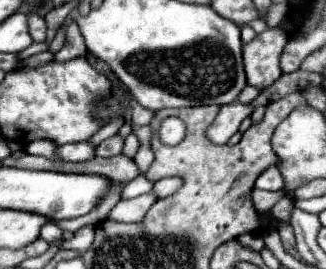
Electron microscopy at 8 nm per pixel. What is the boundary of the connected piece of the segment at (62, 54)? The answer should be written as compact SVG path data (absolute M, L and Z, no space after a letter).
M72 21L67 30L67 43L54 55L54 60L65 62L72 58L83 56L87 48L85 46L84 38L80 33L78 25Z

